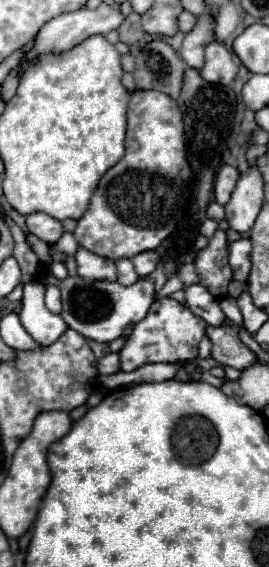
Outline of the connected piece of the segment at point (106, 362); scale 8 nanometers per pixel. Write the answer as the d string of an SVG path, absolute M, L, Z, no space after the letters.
M105 354L101 360L97 360L99 374L113 374L119 370L119 354Z

